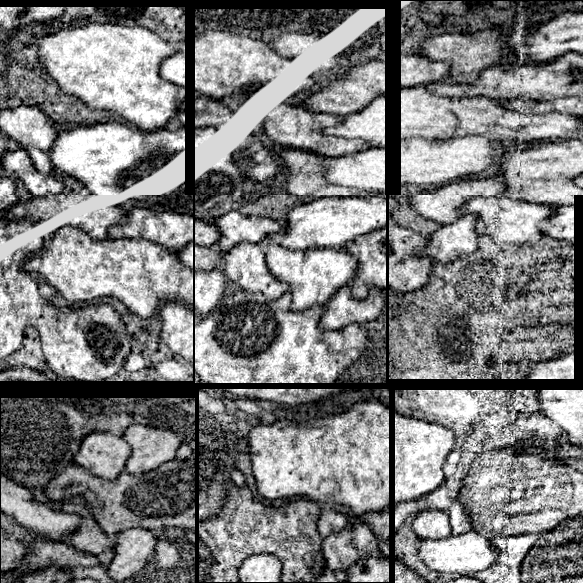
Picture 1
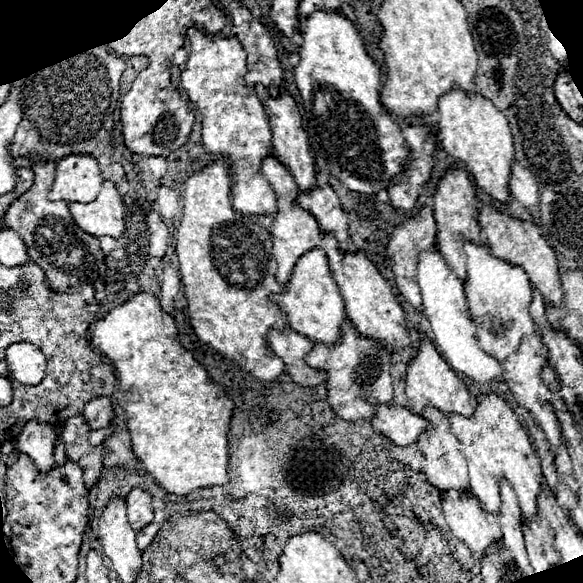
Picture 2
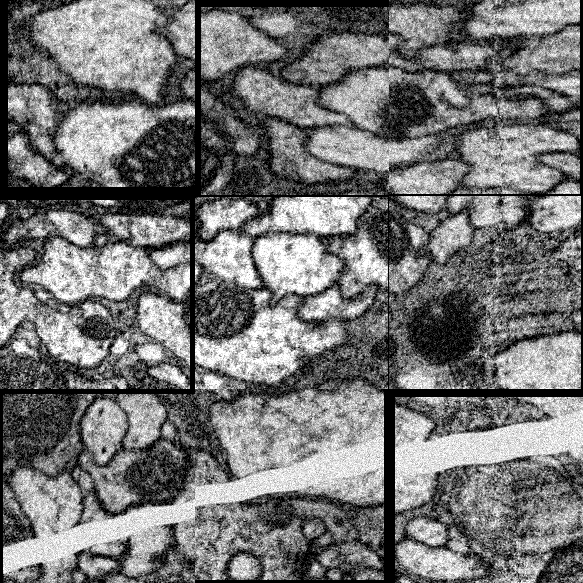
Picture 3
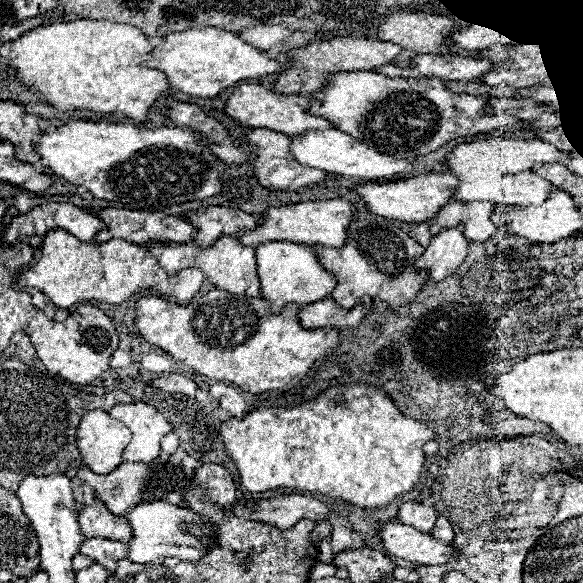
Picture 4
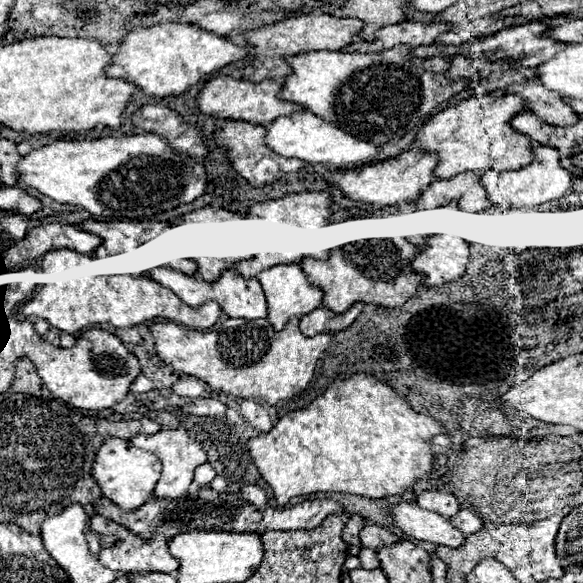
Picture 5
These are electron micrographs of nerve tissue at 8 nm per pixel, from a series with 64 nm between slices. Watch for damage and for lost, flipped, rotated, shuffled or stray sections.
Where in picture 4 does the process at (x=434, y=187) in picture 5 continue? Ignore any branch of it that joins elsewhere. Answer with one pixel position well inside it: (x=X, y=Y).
(x=476, y=216)

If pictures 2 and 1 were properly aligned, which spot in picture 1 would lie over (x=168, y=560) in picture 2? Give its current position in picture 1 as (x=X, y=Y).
(x=490, y=514)

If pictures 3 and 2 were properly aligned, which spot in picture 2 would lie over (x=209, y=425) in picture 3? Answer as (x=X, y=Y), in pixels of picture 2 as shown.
(x=124, y=291)

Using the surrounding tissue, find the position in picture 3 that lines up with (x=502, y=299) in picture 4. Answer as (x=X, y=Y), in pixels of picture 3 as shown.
(x=496, y=285)

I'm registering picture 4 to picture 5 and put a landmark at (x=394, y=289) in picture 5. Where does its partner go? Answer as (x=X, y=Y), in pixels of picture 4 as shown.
(x=399, y=288)

